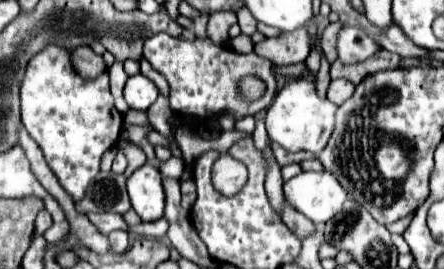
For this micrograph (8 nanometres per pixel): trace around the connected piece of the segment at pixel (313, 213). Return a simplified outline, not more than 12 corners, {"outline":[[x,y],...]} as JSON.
{"outline":[[326,170],[284,182],[284,196],[314,224],[342,212],[348,198]]}

